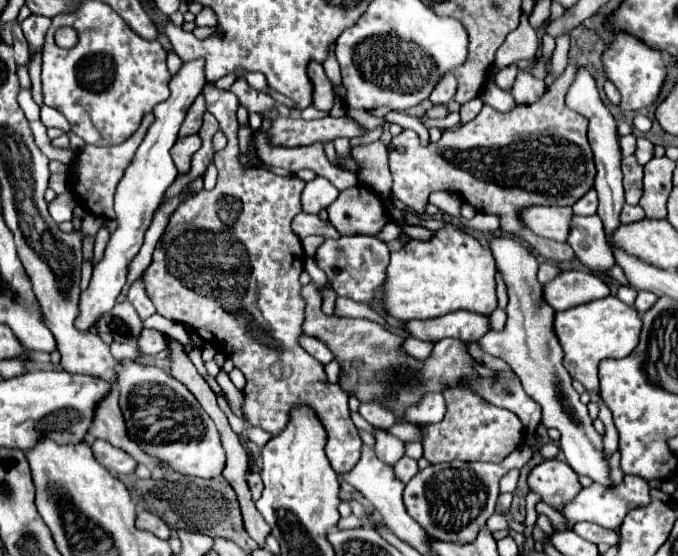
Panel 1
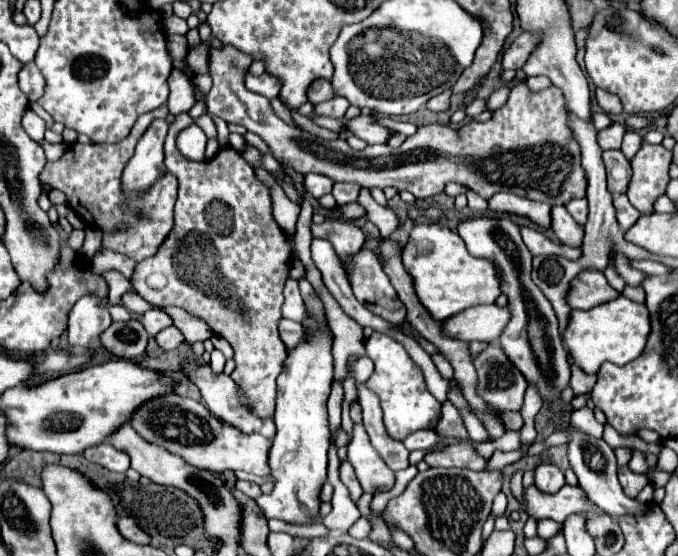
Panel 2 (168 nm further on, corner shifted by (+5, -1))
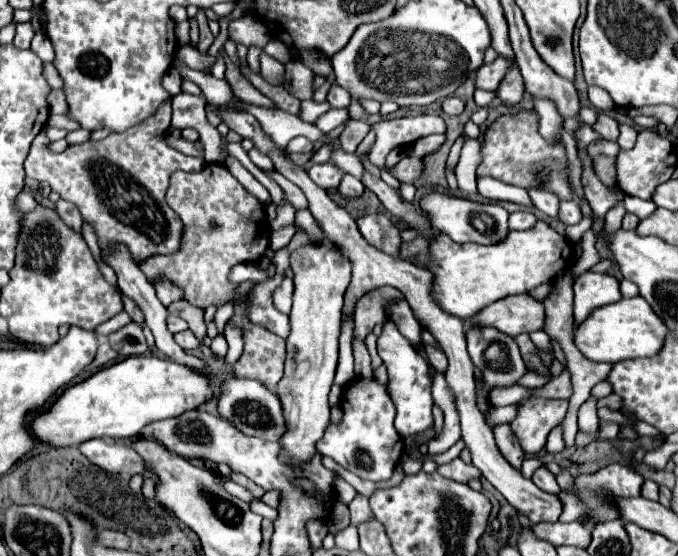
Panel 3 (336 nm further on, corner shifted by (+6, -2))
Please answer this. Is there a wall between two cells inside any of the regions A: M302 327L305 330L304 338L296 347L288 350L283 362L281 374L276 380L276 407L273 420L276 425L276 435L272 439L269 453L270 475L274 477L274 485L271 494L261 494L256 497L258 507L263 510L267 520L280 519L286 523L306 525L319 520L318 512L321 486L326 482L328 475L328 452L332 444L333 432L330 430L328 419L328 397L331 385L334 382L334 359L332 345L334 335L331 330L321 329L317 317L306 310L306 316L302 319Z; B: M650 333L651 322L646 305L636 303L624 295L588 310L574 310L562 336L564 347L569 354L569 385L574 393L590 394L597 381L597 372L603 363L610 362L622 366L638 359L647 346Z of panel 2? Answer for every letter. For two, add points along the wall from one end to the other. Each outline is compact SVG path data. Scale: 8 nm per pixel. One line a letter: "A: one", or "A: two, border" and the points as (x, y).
A: one
B: two, border (569, 354), (584, 370), (596, 374)

